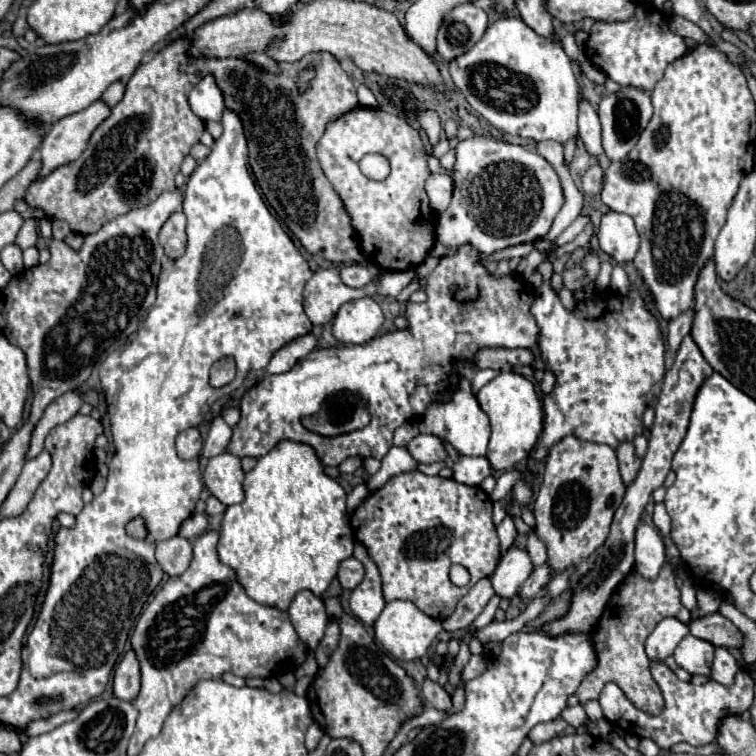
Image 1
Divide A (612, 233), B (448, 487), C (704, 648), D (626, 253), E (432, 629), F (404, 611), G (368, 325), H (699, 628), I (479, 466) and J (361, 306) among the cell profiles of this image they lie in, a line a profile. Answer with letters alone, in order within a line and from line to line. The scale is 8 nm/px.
A D
B
C
E F
G J
H
I

